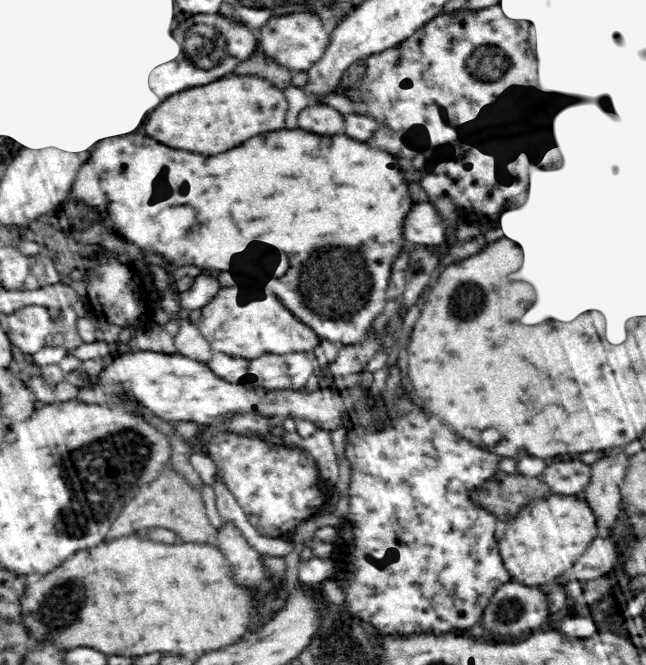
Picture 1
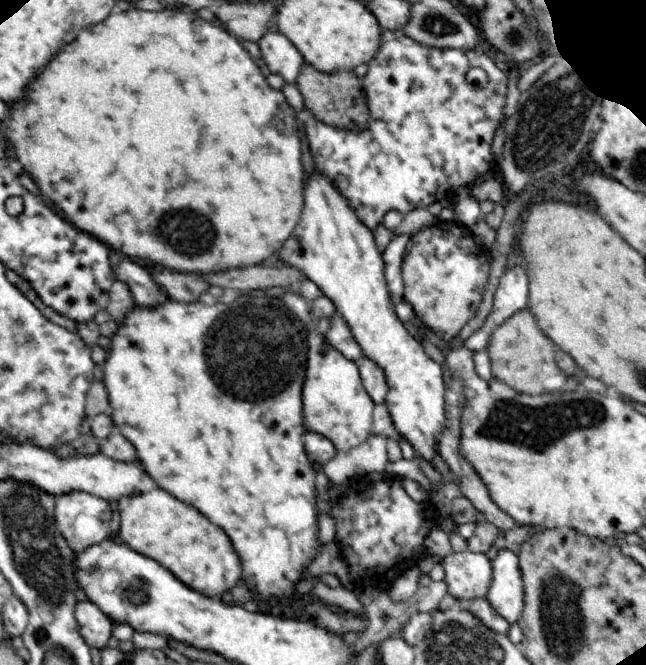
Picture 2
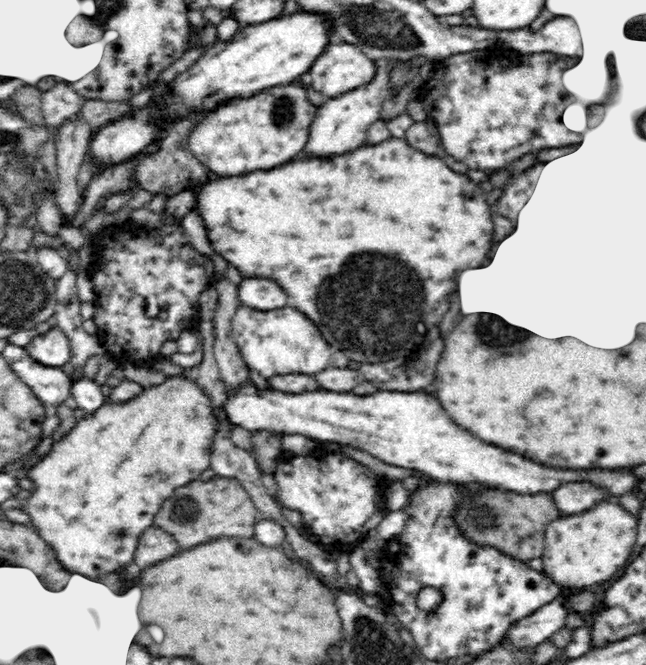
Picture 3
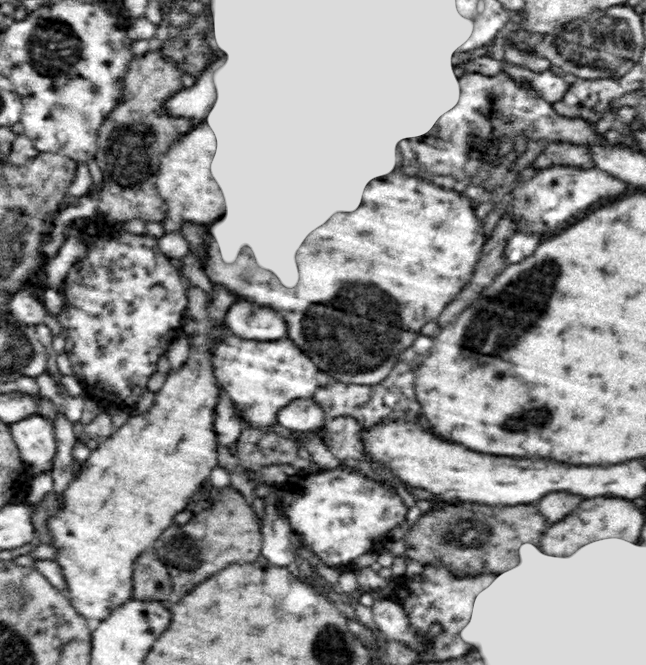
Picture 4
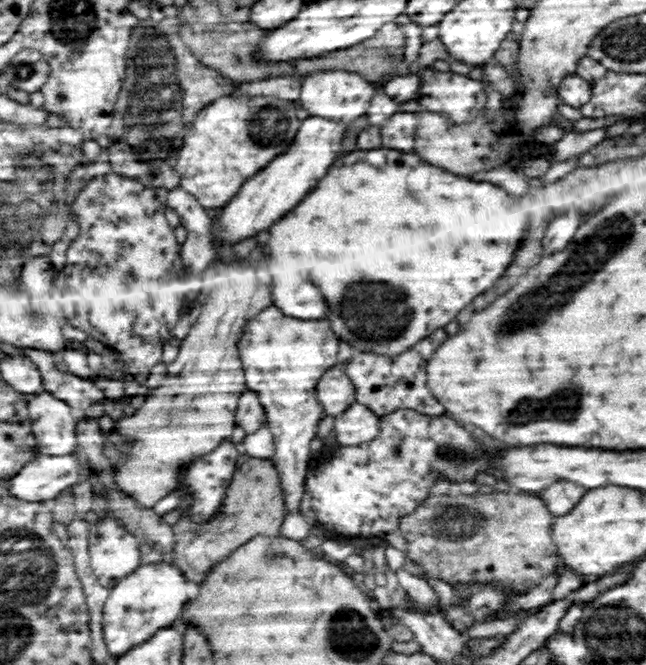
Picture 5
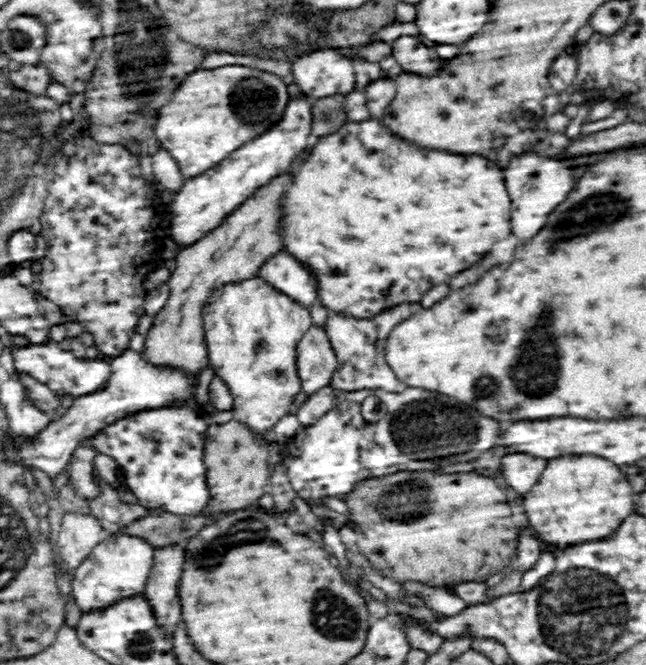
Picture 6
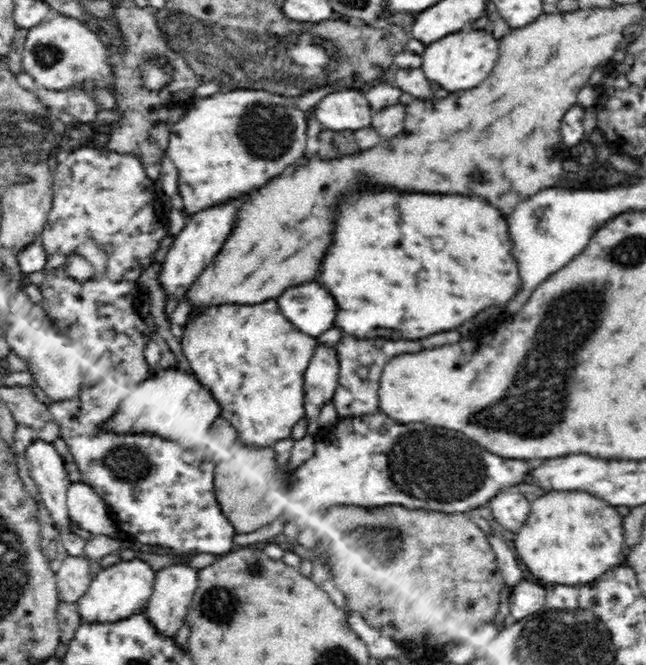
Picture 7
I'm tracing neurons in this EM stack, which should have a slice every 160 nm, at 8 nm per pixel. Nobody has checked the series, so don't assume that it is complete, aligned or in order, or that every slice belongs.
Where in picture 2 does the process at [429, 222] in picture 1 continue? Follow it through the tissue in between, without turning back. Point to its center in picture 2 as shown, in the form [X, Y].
[133, 272]

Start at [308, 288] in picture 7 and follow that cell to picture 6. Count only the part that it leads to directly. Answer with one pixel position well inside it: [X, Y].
[284, 274]

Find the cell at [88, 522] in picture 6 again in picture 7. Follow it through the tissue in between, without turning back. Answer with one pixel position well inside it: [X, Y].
[73, 580]

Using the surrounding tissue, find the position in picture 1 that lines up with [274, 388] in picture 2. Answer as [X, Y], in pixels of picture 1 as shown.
[292, 281]

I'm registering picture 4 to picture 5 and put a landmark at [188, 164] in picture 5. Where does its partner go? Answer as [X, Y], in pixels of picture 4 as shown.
[172, 189]

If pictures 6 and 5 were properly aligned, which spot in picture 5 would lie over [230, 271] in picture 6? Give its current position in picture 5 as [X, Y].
[262, 298]

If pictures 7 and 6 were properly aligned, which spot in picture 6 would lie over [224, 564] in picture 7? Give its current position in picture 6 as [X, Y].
[224, 531]

